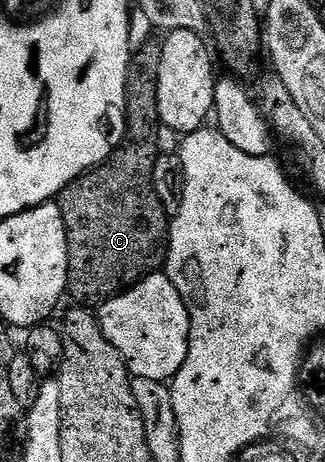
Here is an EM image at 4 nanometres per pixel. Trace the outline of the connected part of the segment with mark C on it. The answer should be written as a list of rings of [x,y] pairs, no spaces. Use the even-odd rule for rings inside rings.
[[[149,40],[139,46],[128,58],[126,87],[124,88],[124,138],[100,165],[95,165],[81,177],[75,177],[63,191],[58,204],[68,236],[68,292],[73,302],[84,307],[99,307],[104,302],[123,293],[125,289],[163,270],[168,260],[168,231],[170,214],[162,207],[158,191],[154,191],[154,163],[158,152],[156,134],[160,125],[158,111],[158,71],[160,70],[160,45]]]

